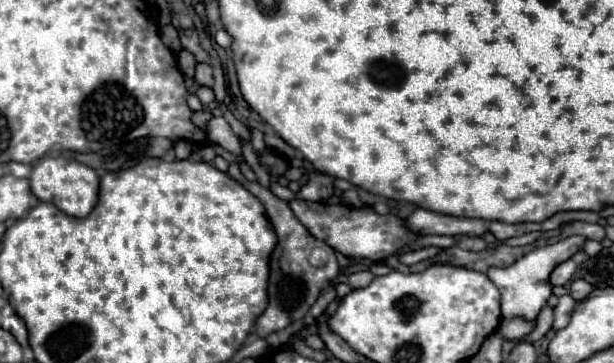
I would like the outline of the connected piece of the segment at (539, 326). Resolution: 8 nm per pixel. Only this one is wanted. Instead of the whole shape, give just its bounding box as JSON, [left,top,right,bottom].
[524,304,553,343]

